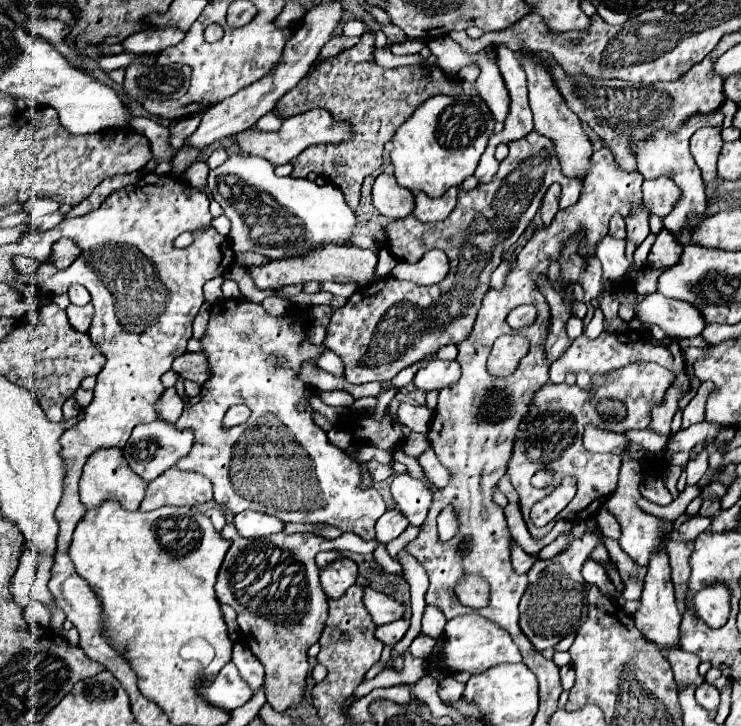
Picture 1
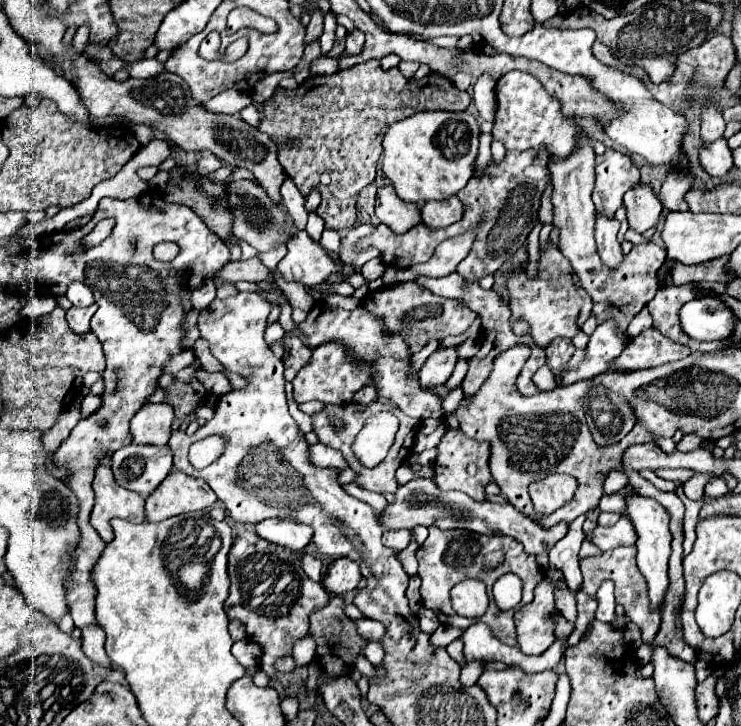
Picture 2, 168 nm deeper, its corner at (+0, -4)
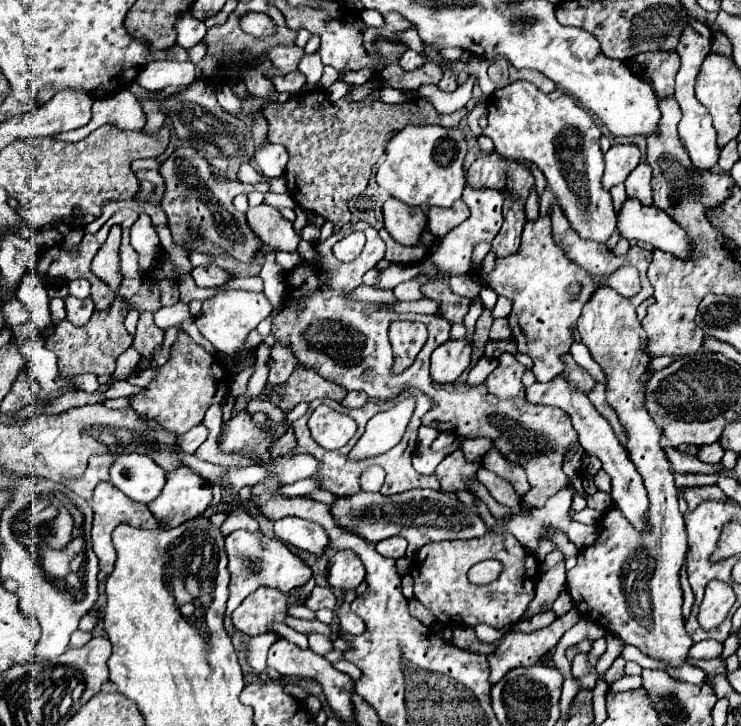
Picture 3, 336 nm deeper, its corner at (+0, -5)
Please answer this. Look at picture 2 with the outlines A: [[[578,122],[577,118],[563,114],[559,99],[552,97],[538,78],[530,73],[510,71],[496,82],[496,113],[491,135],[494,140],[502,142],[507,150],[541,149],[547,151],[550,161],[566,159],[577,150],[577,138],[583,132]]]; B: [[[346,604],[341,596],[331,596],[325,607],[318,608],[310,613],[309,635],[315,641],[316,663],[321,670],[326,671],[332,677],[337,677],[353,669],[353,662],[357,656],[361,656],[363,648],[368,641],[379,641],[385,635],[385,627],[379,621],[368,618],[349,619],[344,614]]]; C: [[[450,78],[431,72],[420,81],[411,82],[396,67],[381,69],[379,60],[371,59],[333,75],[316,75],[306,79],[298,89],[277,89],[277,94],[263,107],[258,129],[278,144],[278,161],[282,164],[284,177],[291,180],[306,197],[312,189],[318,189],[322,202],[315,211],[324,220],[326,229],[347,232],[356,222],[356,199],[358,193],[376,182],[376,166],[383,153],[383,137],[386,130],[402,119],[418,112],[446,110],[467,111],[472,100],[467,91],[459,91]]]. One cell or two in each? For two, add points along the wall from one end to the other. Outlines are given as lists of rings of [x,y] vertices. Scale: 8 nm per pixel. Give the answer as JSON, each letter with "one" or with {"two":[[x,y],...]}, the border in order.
{"A":"one","B":{"two":[[353,620],[356,632],[366,642]]},"C":"one"}

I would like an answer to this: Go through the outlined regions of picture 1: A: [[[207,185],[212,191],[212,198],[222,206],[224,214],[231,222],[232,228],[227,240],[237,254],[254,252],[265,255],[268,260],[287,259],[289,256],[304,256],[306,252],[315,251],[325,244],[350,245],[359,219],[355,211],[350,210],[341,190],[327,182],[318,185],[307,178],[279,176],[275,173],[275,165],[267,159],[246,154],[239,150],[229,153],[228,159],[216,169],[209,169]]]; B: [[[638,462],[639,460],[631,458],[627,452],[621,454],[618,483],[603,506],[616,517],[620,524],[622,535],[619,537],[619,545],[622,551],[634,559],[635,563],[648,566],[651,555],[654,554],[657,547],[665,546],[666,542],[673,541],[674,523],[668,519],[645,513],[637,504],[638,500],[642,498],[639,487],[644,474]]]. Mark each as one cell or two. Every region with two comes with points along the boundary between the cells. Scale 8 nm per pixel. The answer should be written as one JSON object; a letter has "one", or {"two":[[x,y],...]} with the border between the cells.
{"A":"one","B":"one"}

